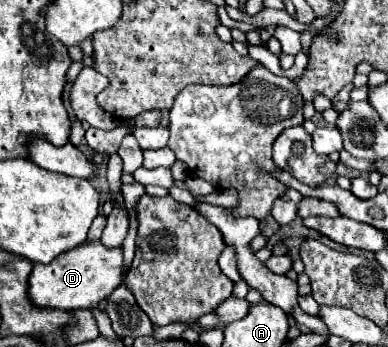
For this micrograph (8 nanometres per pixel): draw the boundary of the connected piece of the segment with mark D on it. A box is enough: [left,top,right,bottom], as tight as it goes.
[28,241,126,311]

